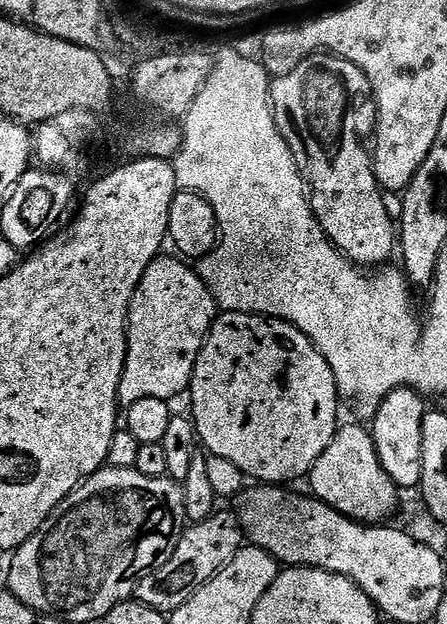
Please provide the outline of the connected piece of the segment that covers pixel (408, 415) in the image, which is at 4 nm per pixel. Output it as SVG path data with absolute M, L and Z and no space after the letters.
M411 387L394 390L383 399L371 420L370 433L381 465L395 484L407 491L418 488L423 480L423 423L427 412L424 396Z

